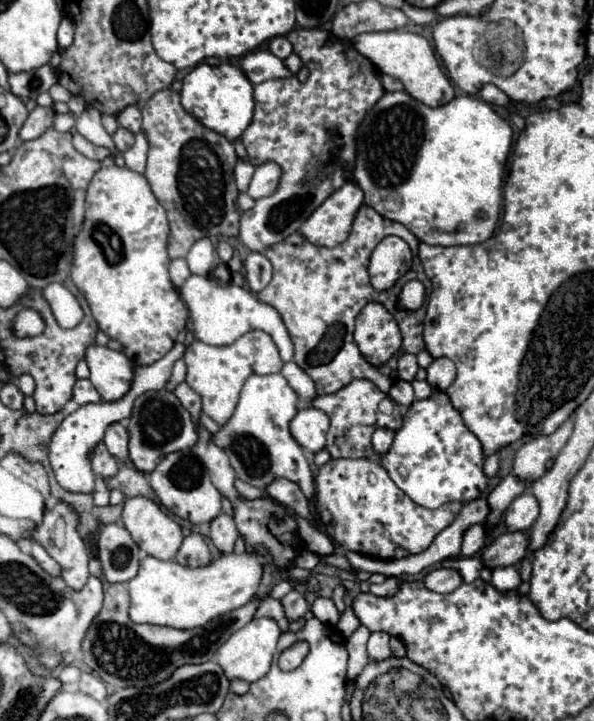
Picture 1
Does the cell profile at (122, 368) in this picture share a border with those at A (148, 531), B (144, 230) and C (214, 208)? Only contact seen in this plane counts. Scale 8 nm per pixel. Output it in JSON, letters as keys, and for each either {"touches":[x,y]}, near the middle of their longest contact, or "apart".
{"A":"apart","B":{"touches":[127,357]},"C":"apart"}

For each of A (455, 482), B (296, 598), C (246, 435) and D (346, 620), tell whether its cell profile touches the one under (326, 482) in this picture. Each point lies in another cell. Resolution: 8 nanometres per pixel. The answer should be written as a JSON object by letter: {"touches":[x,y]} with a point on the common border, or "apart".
{"A":{"touches":[408,495]},"B":"apart","C":{"touches":[313,483]},"D":"apart"}

